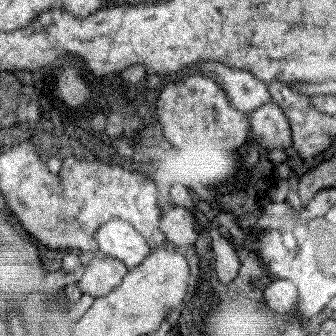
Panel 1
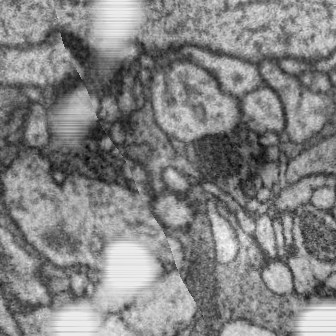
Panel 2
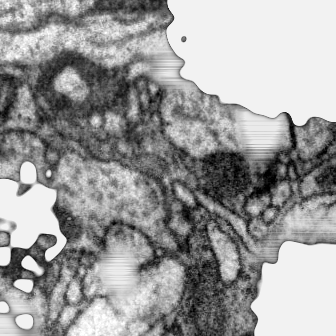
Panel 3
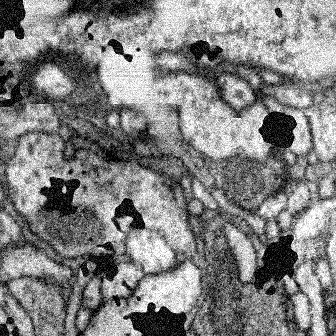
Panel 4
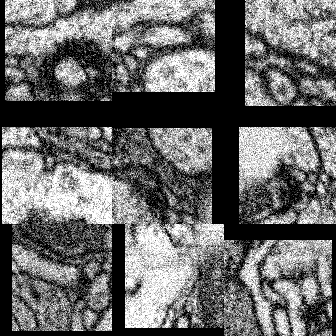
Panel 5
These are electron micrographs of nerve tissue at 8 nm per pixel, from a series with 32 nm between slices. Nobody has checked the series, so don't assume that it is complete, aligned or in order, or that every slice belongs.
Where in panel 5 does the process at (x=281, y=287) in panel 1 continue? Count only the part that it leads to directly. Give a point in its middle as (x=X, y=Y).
(x=282, y=321)

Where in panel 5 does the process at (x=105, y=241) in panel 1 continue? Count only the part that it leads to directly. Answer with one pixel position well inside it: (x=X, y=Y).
(x=151, y=239)

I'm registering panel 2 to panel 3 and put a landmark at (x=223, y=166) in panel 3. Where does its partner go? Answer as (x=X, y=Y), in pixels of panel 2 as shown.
(x=214, y=148)

